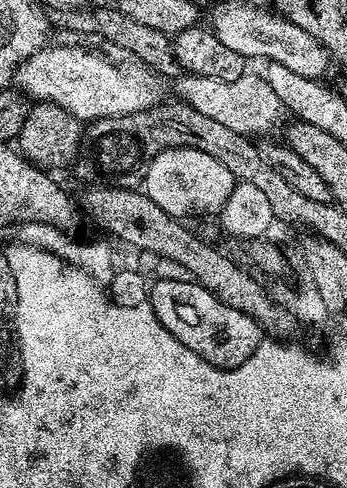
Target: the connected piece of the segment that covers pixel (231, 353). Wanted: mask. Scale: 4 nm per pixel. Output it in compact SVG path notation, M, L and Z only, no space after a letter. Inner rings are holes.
M190 278L182 279L159 280L150 285L149 303L161 326L165 326L181 346L189 346L193 354L205 358L205 362L218 368L241 366L259 345L261 329L257 321L241 314L241 310L233 310L233 306L225 306L225 302L205 290L205 286Z

